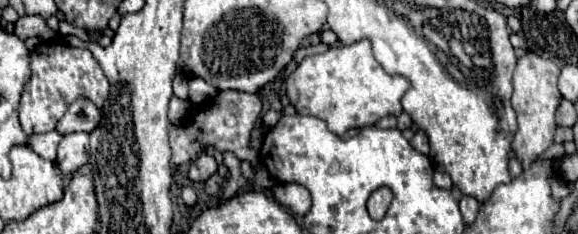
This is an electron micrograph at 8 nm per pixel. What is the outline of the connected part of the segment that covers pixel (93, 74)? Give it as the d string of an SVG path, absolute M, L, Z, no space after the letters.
M65 43L39 45L35 51L31 51L31 71L33 75L25 85L19 107L19 121L27 135L53 131L59 117L63 117L71 101L77 97L91 99L95 105L99 105L99 109L103 109L103 103L109 97L109 81L89 49L69 47Z

